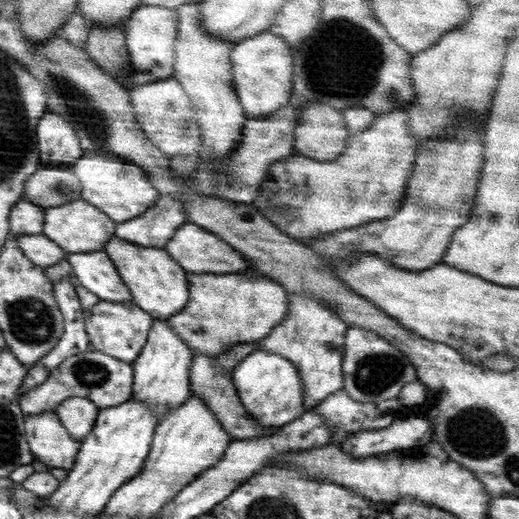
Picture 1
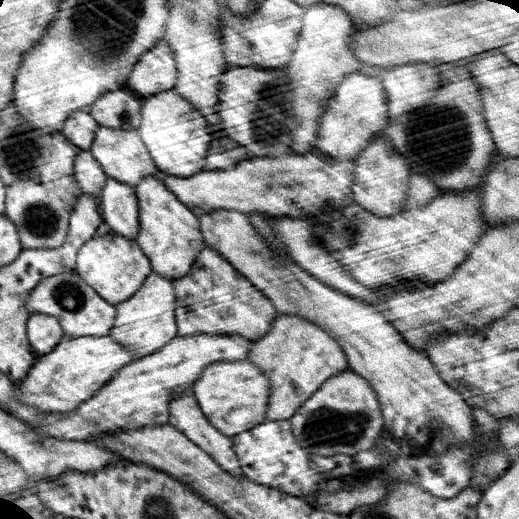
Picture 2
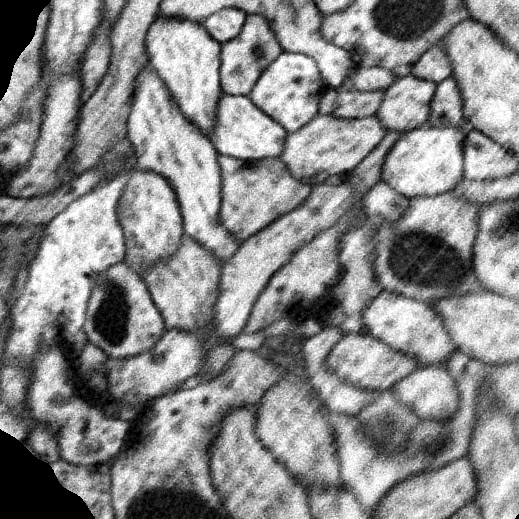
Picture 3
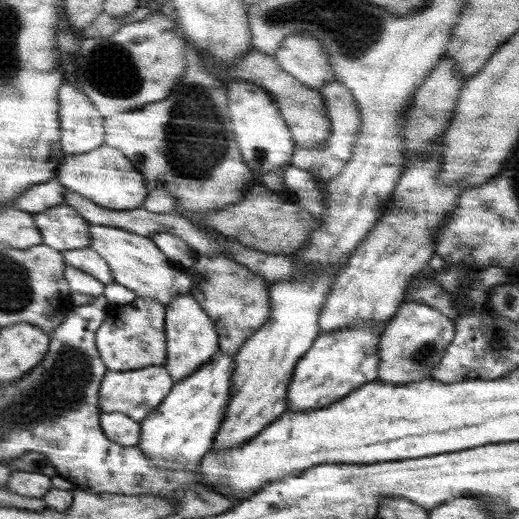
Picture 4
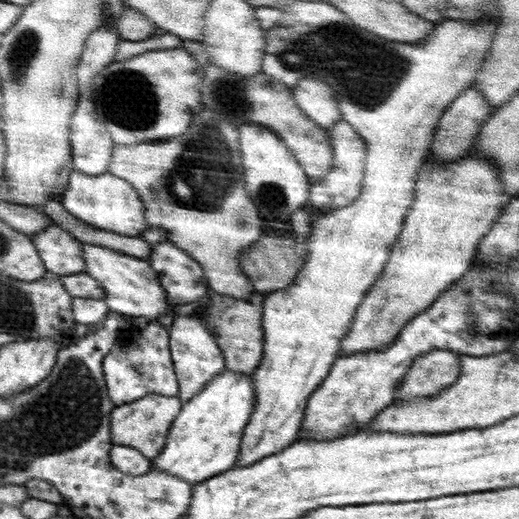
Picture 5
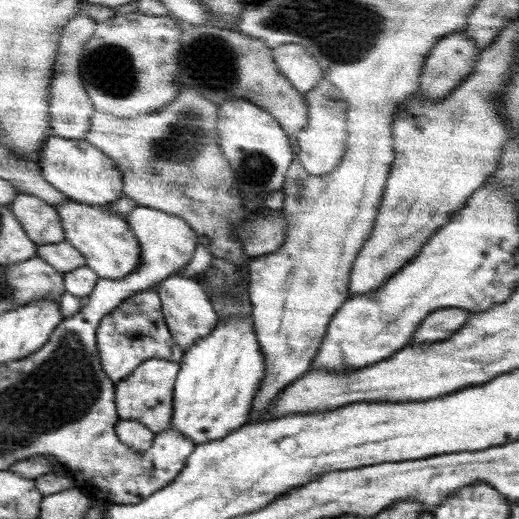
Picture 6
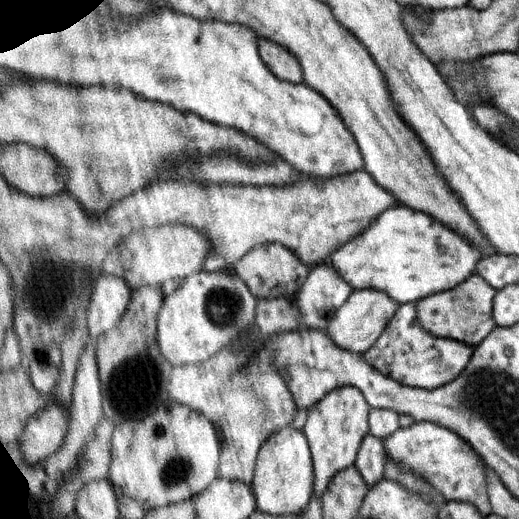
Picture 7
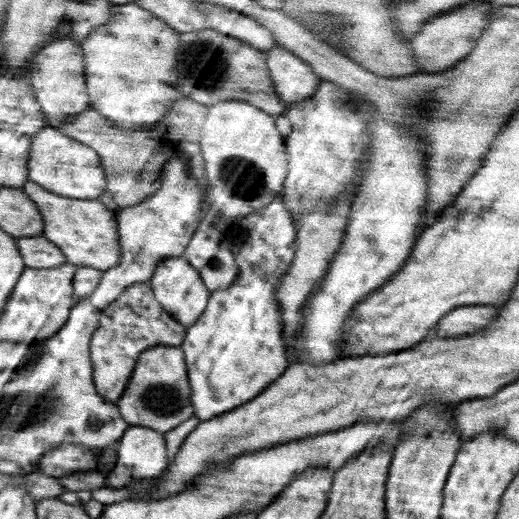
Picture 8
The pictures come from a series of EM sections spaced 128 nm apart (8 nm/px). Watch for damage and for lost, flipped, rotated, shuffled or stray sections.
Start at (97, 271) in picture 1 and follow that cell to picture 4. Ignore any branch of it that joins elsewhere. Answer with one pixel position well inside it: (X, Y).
(86, 259)

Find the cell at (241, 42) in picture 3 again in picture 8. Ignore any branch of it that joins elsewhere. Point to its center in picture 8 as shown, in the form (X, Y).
(160, 398)

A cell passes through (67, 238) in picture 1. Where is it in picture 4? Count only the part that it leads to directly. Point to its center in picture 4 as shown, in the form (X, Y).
(64, 229)

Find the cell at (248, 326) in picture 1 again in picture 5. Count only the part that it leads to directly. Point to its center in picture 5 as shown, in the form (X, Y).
(237, 324)

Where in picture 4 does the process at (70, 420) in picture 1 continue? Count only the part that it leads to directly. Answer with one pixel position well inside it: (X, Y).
(119, 427)

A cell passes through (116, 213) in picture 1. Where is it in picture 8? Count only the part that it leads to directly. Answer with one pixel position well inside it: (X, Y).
(58, 162)

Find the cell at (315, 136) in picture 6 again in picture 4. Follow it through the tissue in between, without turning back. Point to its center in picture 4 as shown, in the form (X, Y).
(327, 163)

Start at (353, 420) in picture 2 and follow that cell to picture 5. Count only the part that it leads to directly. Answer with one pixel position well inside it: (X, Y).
(430, 374)

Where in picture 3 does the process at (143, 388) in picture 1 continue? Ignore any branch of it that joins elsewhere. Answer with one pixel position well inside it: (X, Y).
(241, 132)

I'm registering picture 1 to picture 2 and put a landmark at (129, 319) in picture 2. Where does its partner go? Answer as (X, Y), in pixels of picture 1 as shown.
(152, 366)

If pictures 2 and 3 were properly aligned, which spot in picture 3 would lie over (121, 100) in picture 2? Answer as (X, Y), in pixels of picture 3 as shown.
(453, 116)

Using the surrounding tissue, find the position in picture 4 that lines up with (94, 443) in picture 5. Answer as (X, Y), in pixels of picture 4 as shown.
(92, 415)

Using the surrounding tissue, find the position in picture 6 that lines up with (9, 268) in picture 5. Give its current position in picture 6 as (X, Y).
(0, 244)

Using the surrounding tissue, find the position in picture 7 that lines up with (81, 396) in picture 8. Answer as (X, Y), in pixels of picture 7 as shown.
(490, 378)

